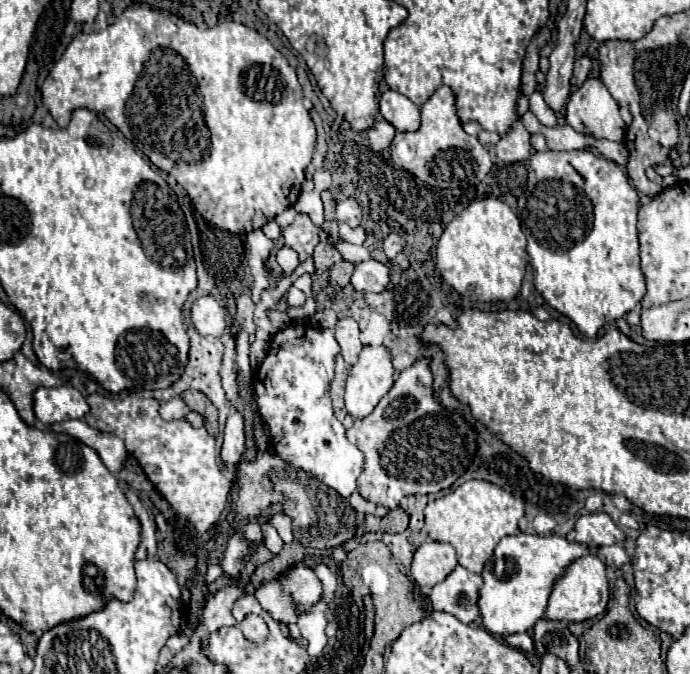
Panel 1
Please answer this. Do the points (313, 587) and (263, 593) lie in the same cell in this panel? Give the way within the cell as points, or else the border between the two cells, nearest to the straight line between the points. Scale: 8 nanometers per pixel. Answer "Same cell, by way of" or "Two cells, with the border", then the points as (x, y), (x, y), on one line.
Two cells, with the border (276, 578), (279, 582), (279, 587), (282, 589), (282, 592), (290, 596), (291, 603), (293, 604), (295, 613), (297, 615)

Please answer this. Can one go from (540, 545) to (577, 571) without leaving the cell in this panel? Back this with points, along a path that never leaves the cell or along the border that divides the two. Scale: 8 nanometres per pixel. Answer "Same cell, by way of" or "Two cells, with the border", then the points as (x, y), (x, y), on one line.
Two cells, with the border (545, 615), (556, 578), (576, 558), (595, 553), (600, 554), (606, 563)

